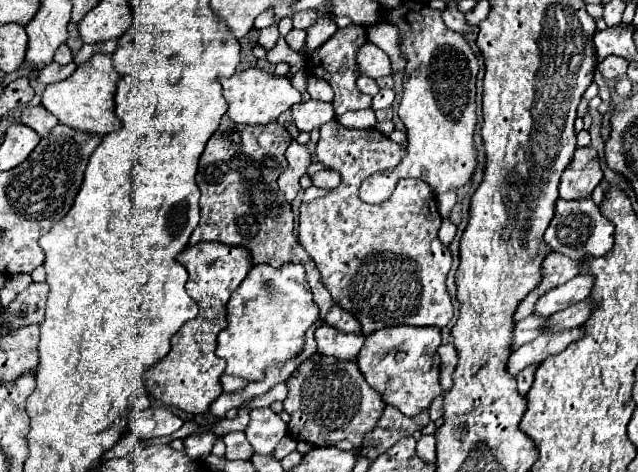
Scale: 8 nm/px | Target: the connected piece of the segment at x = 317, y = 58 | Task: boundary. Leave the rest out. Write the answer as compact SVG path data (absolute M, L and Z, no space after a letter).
M350 23L346 29L338 29L320 49L316 49L310 57L308 57L308 69L312 71L312 75L326 79L332 89L334 89L334 111L346 113L346 111L356 111L356 109L370 109L372 107L372 97L364 95L356 89L356 79L358 79L358 69L356 69L356 61L354 61L354 53L360 45L366 43L366 29L360 25Z

